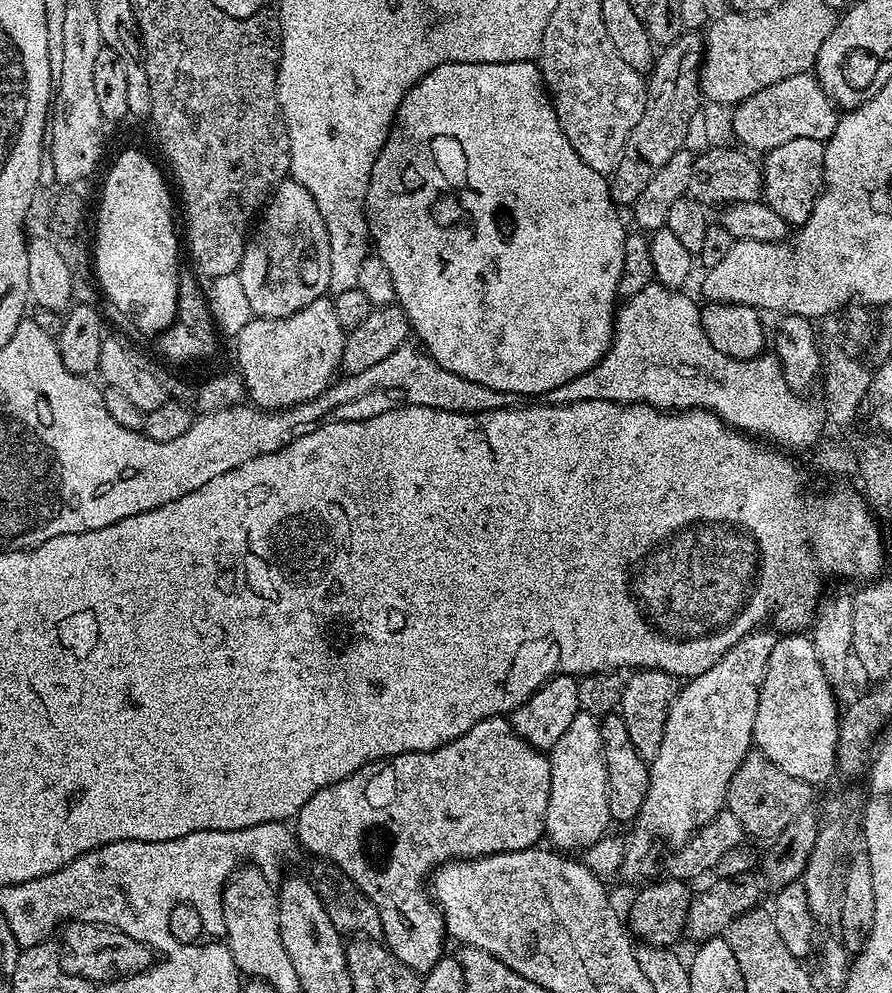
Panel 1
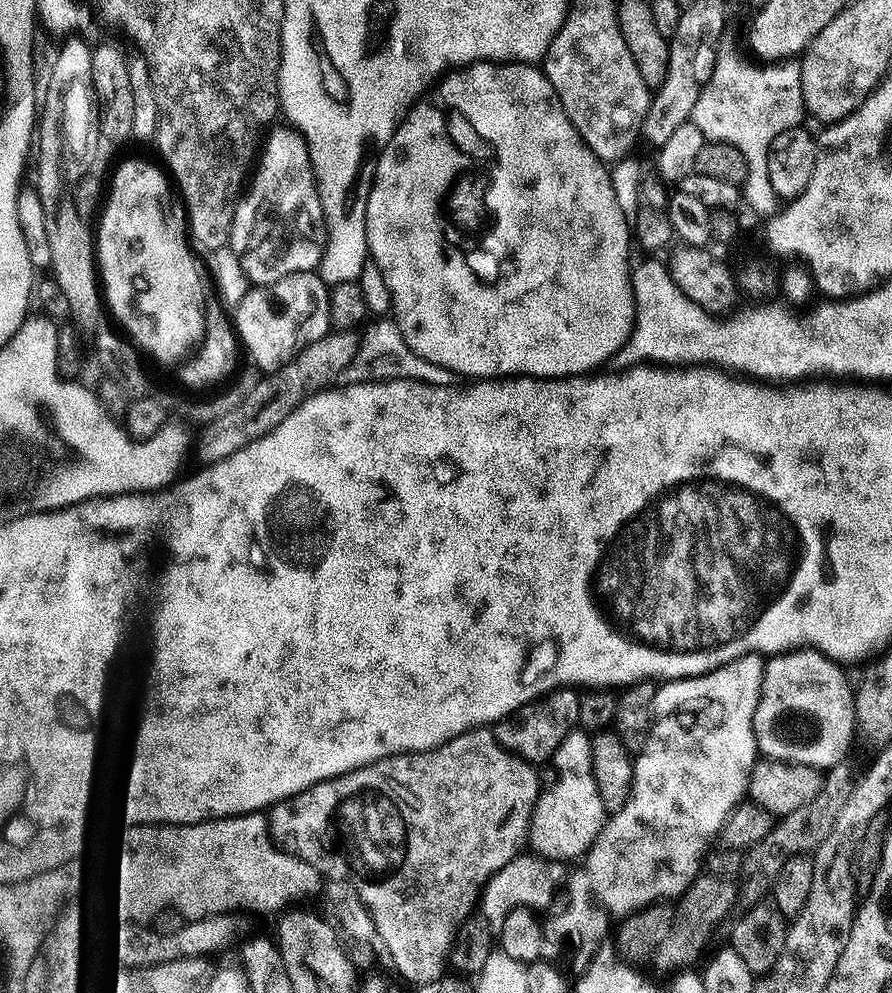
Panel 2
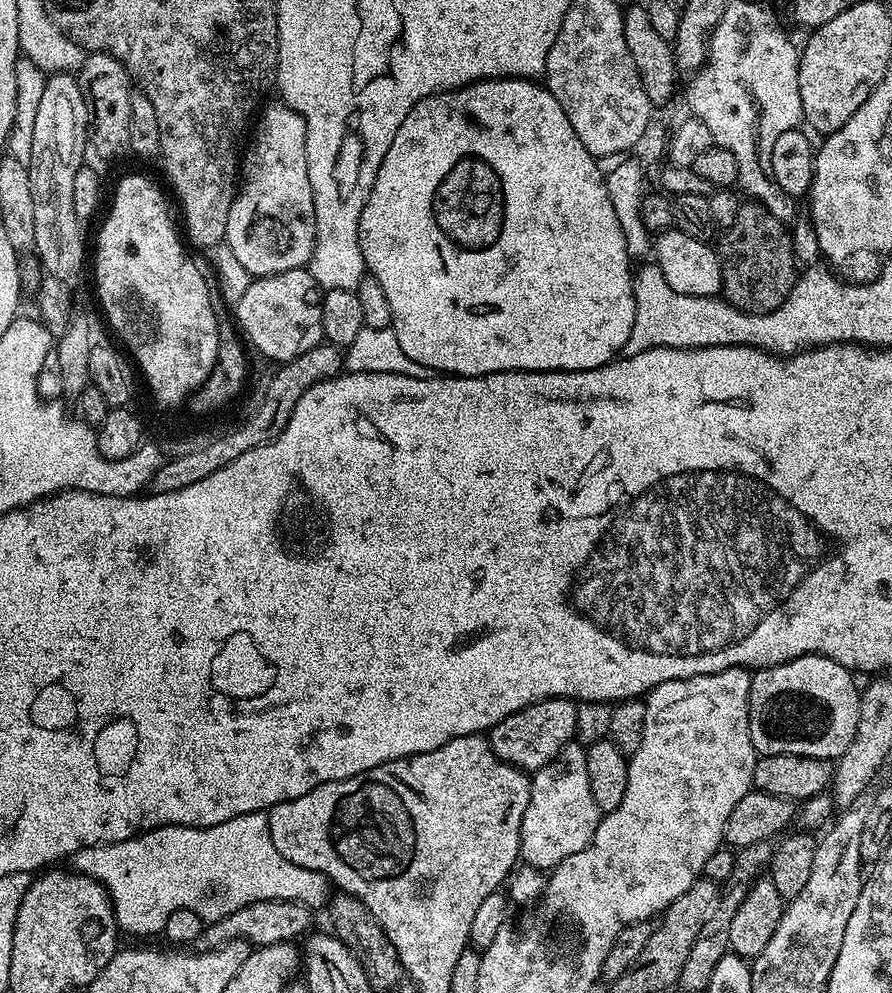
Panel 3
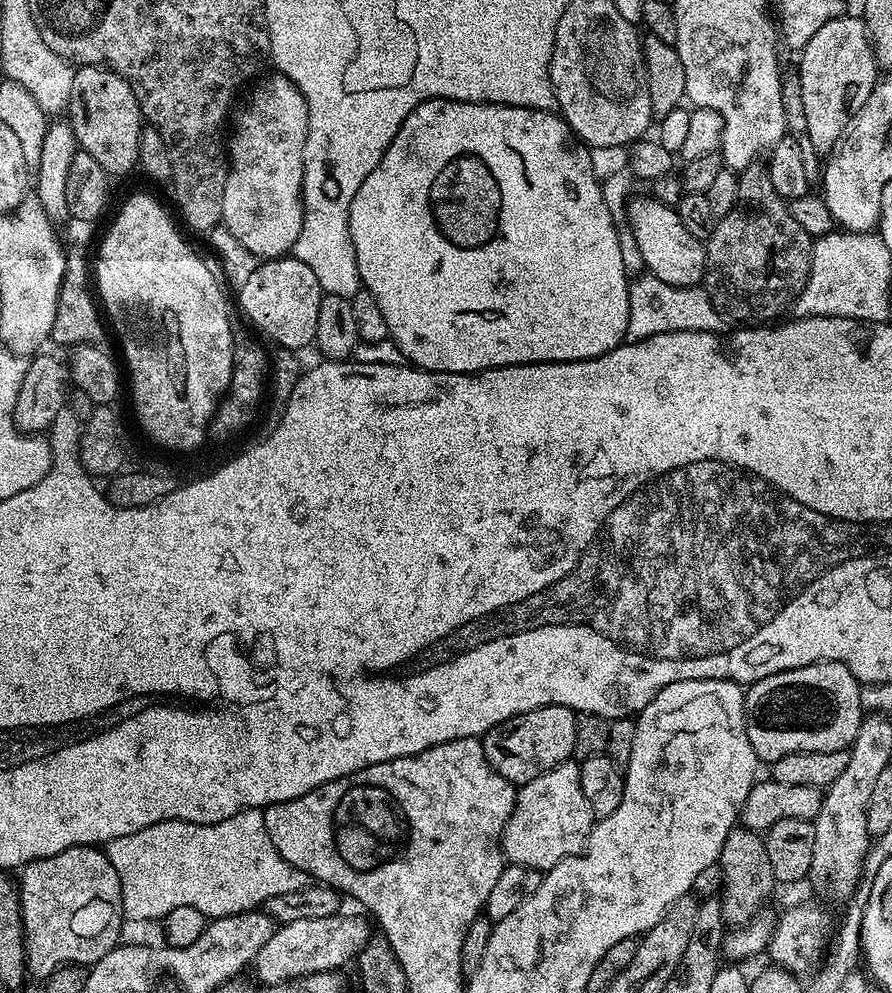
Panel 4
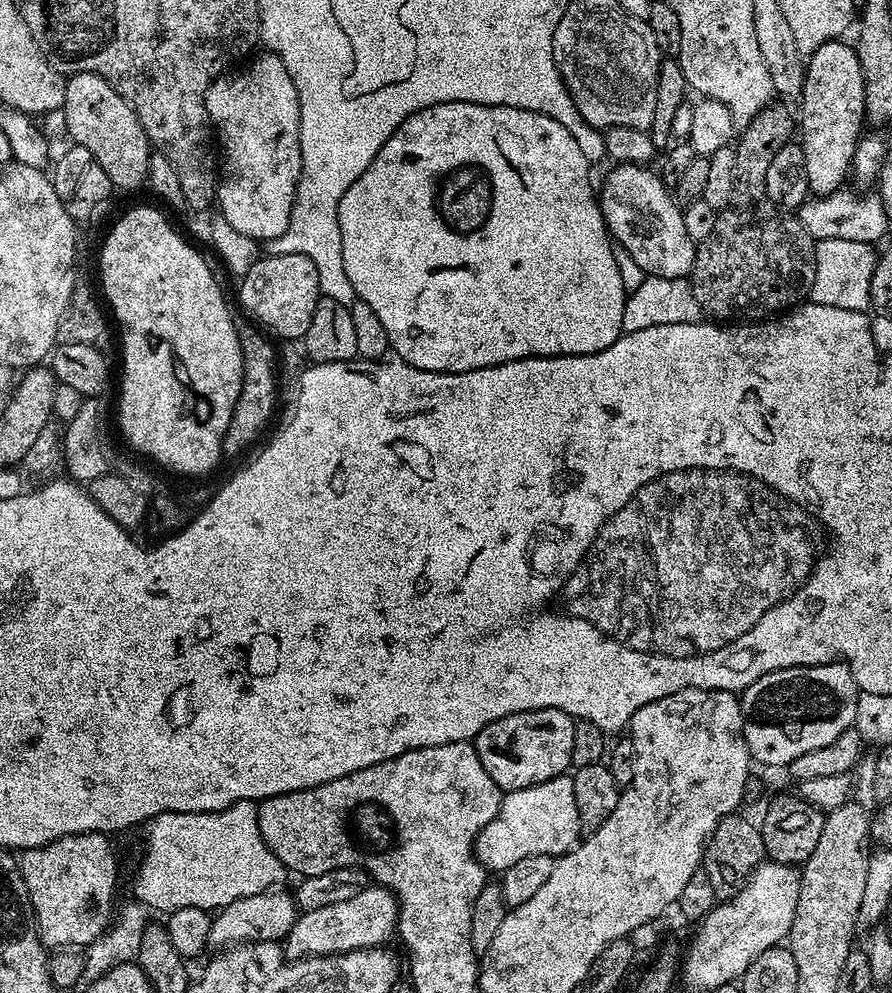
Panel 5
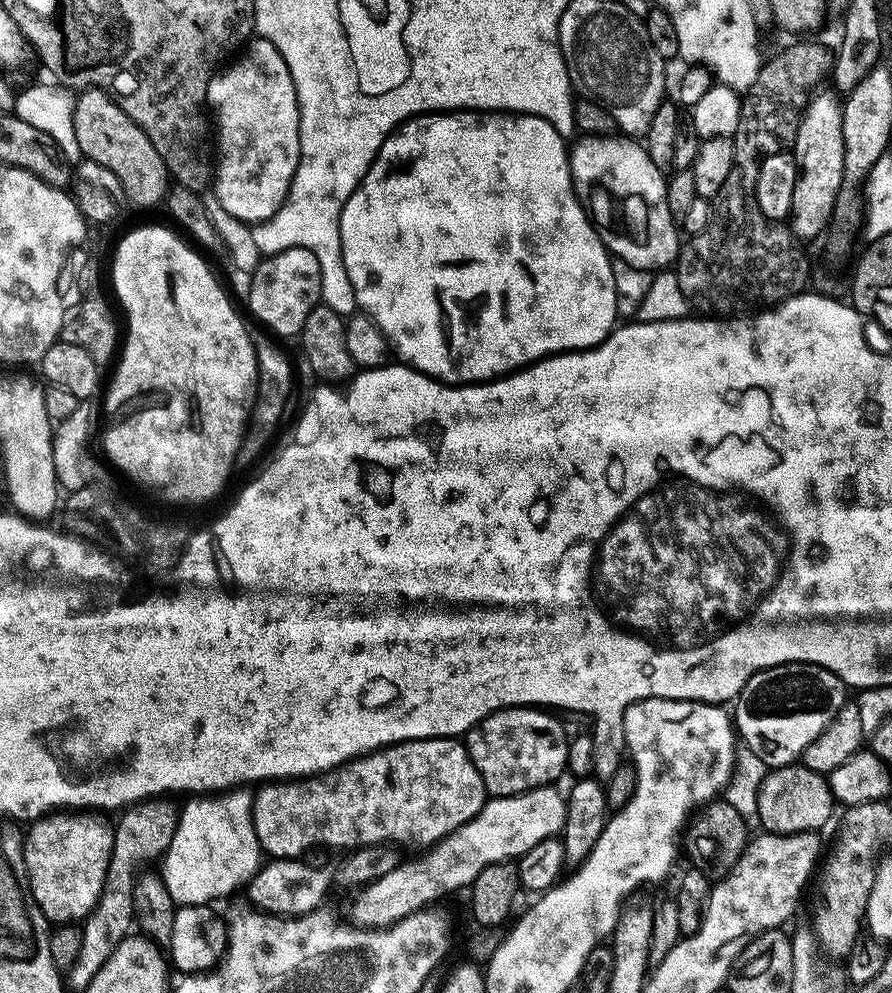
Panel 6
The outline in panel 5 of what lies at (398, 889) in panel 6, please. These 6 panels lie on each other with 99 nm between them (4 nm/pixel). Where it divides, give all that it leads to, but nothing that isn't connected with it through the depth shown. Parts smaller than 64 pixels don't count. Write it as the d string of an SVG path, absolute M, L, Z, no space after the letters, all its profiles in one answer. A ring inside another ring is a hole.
M571 775L555 776L541 784L503 793L498 814L481 830L476 839L476 859L489 873L504 873L522 858L551 856L559 858L572 851L581 839L578 806L574 803ZM379 886L361 887L343 898L333 898L318 910L300 912L286 937L289 957L333 956L339 952L353 952L359 948L378 948L393 939L398 928L398 905L394 893Z

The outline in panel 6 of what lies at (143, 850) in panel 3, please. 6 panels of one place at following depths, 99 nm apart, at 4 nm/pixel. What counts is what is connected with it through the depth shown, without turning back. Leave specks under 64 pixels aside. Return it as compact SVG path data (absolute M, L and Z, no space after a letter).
M247 787L233 788L189 799L192 801L179 809L180 820L158 868L175 905L211 905L211 900L241 891L256 877L262 867L262 849L254 834L252 797Z

